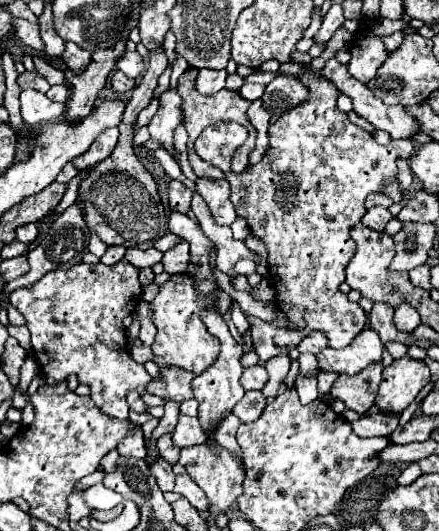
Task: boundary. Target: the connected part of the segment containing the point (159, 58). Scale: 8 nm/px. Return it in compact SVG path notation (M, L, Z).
M160 46L158 50L150 54L148 70L142 76L136 90L132 90L132 98L126 104L126 110L122 114L122 122L118 126L120 128L118 146L104 162L90 168L88 178L80 184L80 202L86 204L86 222L90 228L96 230L96 234L108 246L148 250L154 246L158 238L162 238L168 232L168 226L166 226L168 220L158 196L156 182L132 150L132 128L134 128L136 116L140 110L144 110L150 104L152 92L158 84L158 76L168 68L168 64L170 62L164 54L164 46Z

